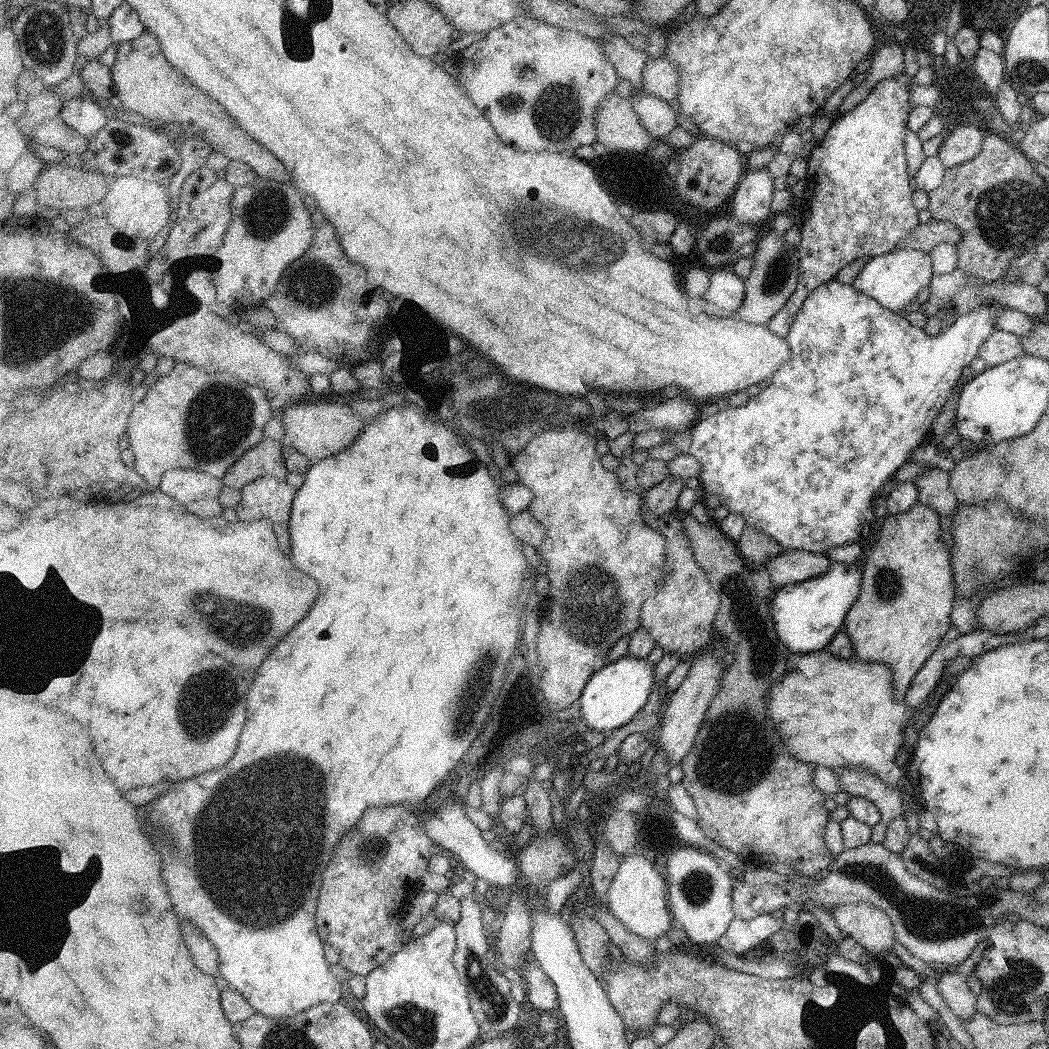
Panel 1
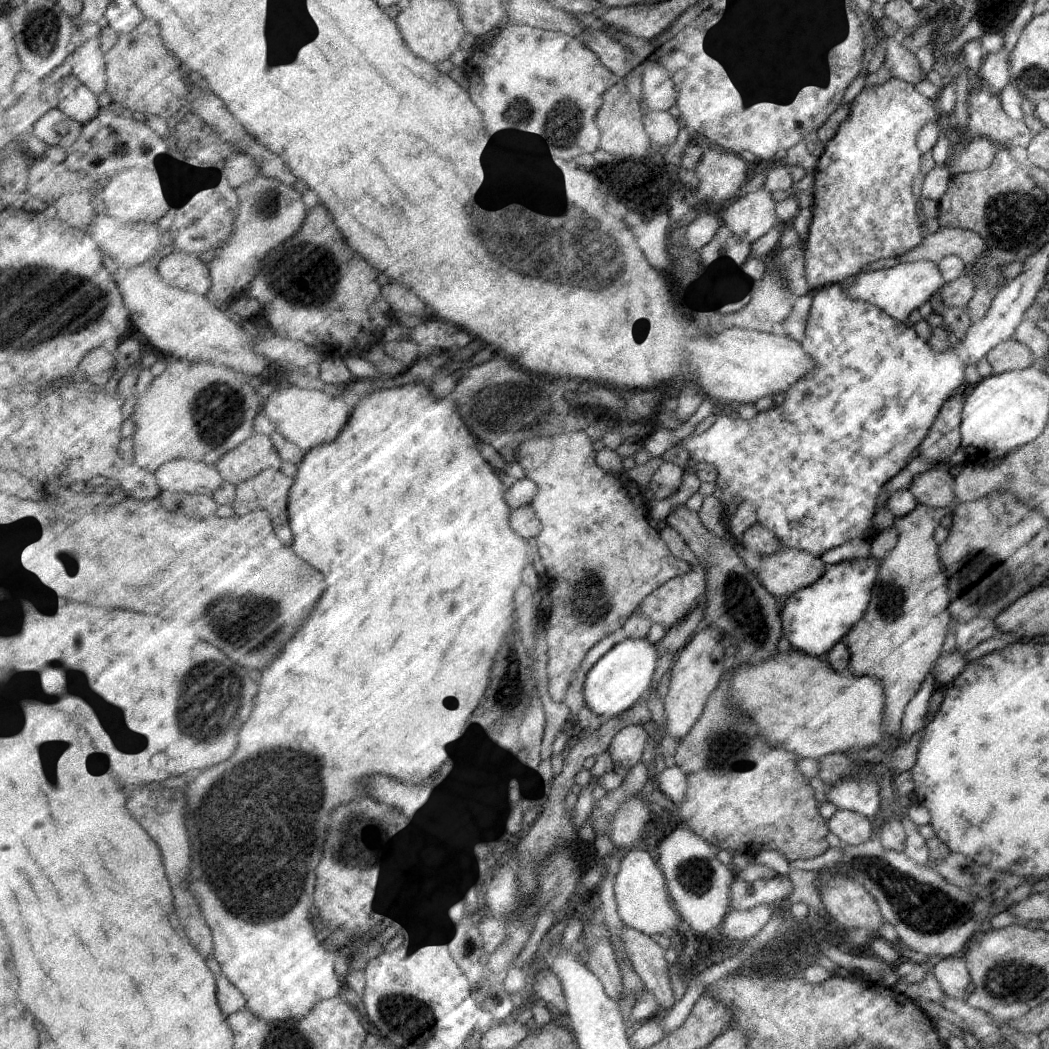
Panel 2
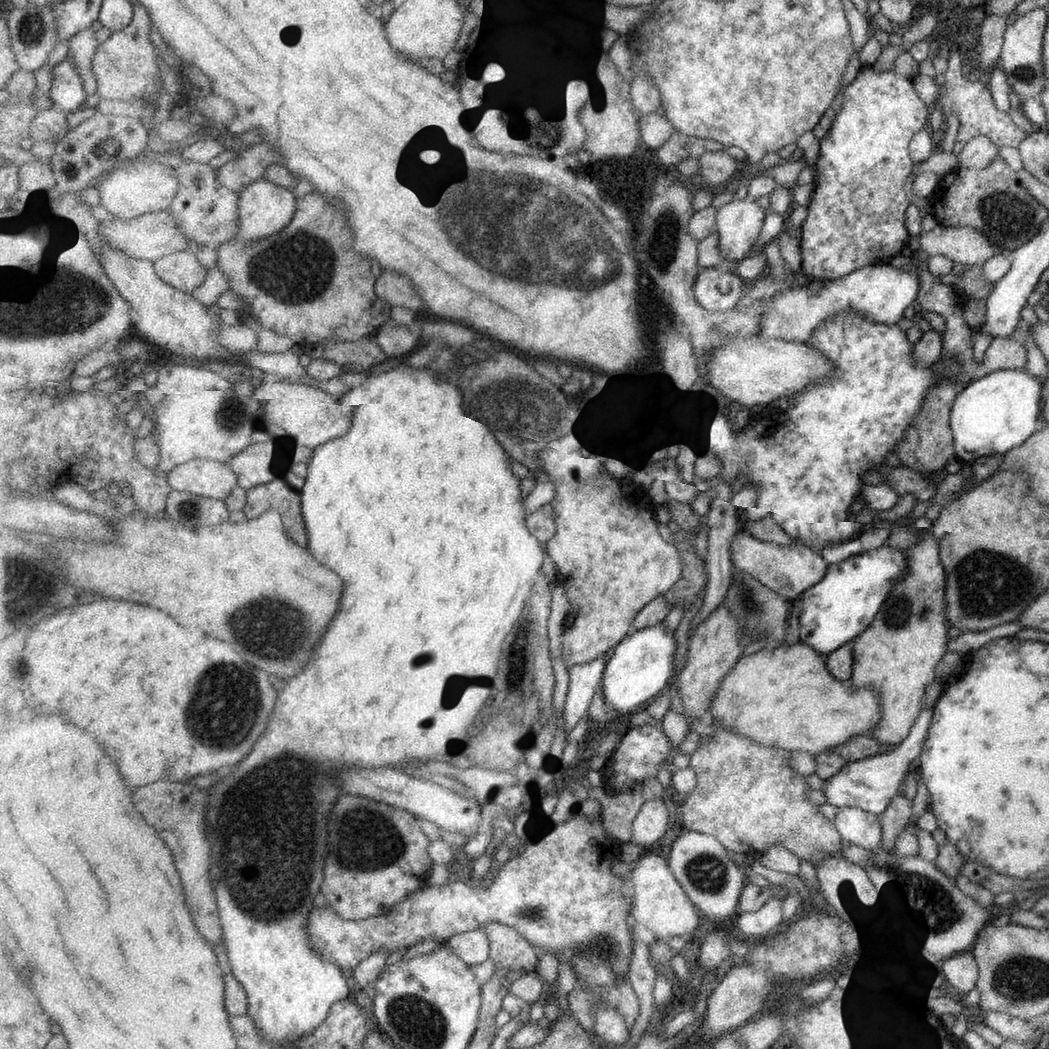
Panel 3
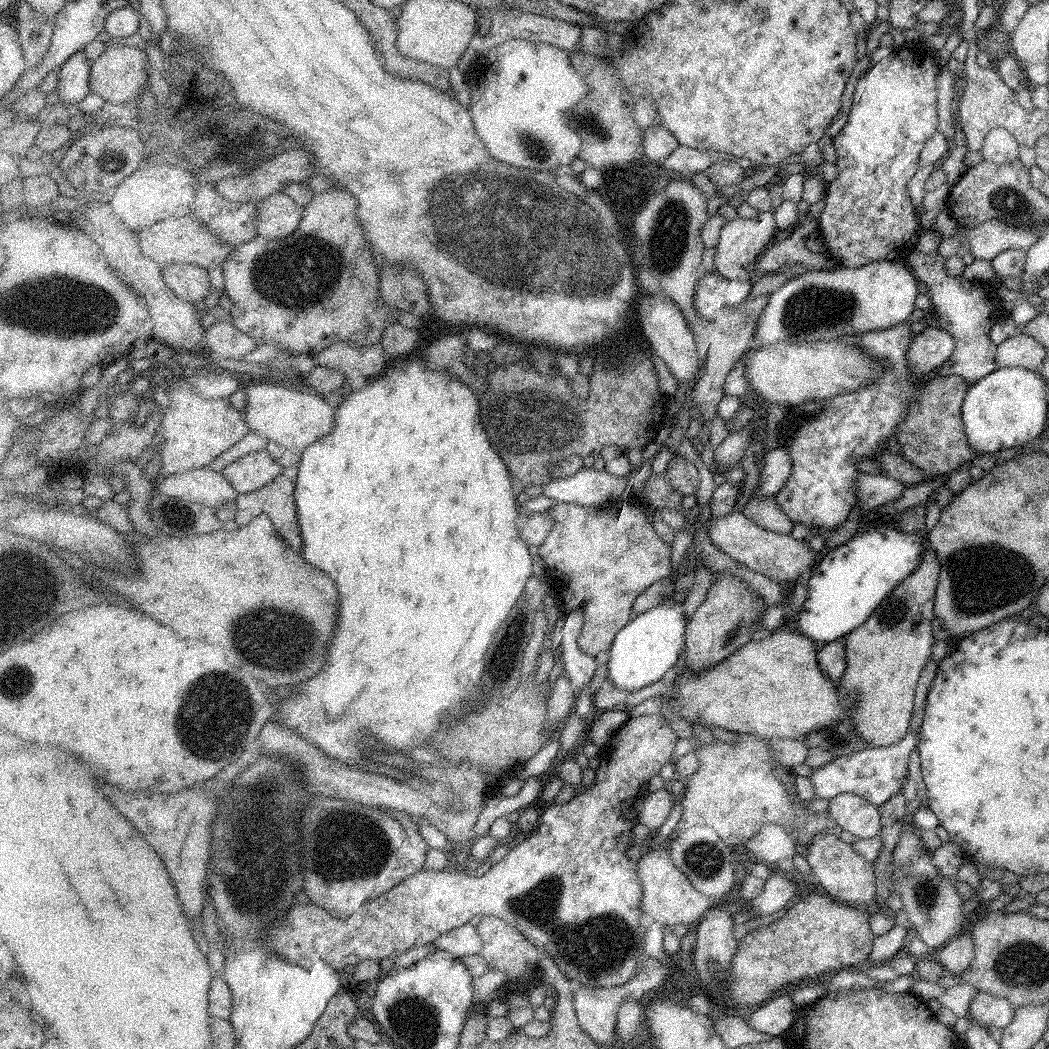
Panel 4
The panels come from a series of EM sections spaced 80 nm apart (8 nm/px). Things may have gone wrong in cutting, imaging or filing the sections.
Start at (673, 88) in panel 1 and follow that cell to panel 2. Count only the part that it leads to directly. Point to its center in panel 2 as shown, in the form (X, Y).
(659, 90)

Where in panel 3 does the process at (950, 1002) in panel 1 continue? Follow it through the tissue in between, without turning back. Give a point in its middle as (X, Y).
(960, 973)

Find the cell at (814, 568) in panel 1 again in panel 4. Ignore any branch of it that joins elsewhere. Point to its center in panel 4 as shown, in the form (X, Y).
(777, 555)

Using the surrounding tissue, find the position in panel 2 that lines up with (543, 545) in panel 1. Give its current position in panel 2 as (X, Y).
(538, 538)

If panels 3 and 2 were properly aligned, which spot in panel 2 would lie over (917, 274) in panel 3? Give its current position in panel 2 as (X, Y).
(926, 276)

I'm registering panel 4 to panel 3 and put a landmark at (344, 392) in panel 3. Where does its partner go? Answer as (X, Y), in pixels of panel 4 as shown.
(348, 402)

